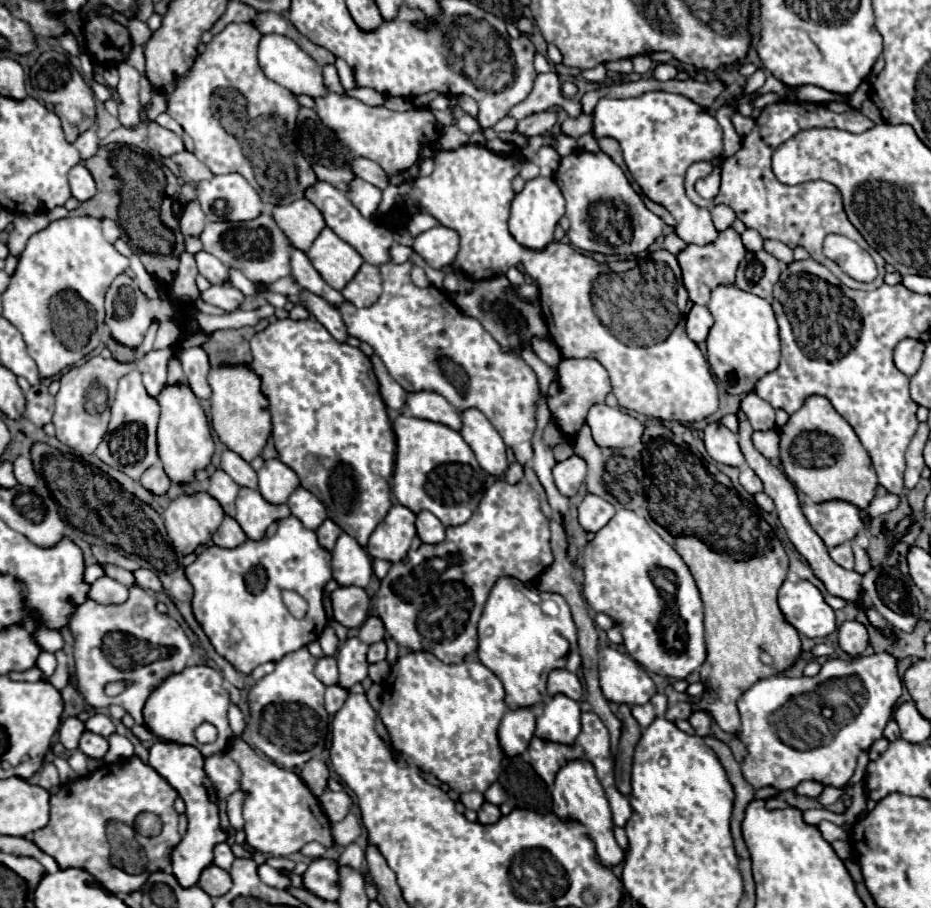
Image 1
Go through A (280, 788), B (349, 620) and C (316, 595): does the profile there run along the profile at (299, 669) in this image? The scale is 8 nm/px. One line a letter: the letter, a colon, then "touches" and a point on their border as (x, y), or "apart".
A: touches (270, 759)
B: apart
C: touches (291, 652)

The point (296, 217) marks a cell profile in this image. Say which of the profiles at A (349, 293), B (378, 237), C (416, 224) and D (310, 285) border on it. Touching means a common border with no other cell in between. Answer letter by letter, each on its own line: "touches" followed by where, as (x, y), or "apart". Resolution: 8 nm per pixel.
A: apart
B: touches (316, 208)
C: apart
D: touches (298, 249)

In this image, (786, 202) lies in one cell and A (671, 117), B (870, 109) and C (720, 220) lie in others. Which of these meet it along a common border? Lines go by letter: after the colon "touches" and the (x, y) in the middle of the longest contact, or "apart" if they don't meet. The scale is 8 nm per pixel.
A: touches (685, 188)
B: touches (867, 117)
C: touches (722, 203)

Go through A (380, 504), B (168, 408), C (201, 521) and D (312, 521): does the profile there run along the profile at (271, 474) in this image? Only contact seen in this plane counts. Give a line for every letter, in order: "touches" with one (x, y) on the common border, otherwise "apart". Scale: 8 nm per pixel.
A: touches (290, 469)
B: apart
C: apart
D: touches (291, 494)

